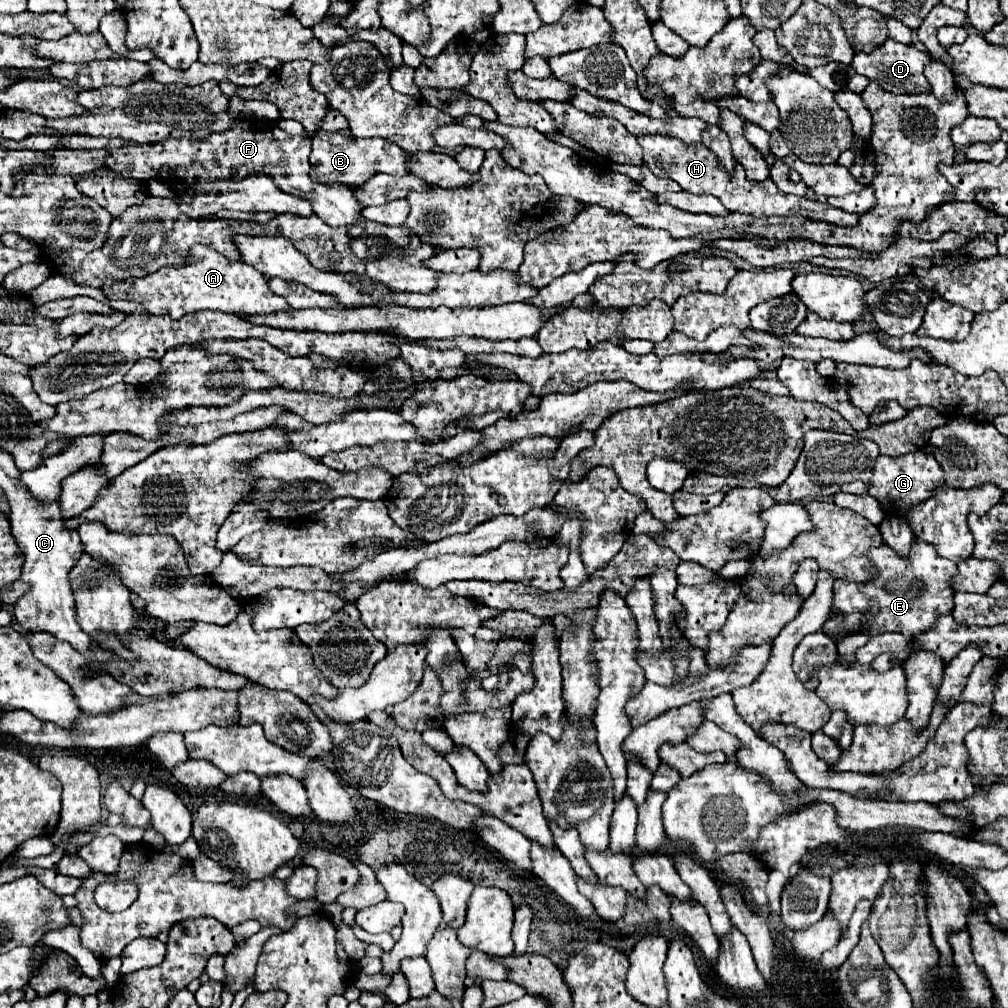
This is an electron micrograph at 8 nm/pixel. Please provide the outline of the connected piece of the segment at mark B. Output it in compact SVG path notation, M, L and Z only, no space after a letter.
M318 131L312 135L312 153L310 153L310 177L322 183L338 183L346 187L360 187L372 175L388 173L388 175L408 175L406 169L408 153L404 153L398 145L392 145L384 139L348 139L342 133L326 133Z

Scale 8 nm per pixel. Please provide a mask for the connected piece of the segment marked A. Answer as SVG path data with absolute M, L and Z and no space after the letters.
M204 245L194 247L192 255L198 257L198 261L190 265L162 267L156 273L150 273L140 279L114 281L102 287L102 291L108 299L138 301L150 315L170 315L172 319L178 319L186 313L194 313L200 309L214 309L224 313L242 311L246 315L254 315L254 313L274 313L288 307L288 303L282 297L270 291L266 277L262 277L262 273L258 273L254 267L246 263L232 263L220 253L214 253L214 249L206 249Z

